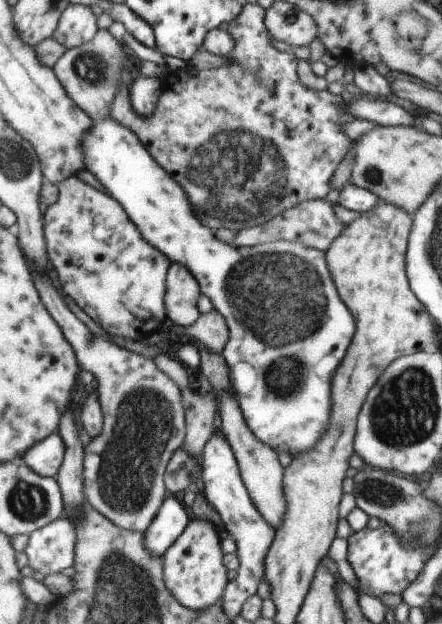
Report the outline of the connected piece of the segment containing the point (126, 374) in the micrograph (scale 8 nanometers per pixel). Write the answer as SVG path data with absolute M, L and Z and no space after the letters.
M35 271L31 275L49 315L75 349L77 363L83 371L89 371L96 381L95 391L103 423L99 435L91 437L82 449L83 499L117 527L144 532L160 509L161 501L164 501L163 469L181 445L169 441L173 441L173 437L181 441L185 435L179 389L167 374L157 371L152 358L127 351L89 332L85 324L65 307L57 289L45 275L41 277Z

